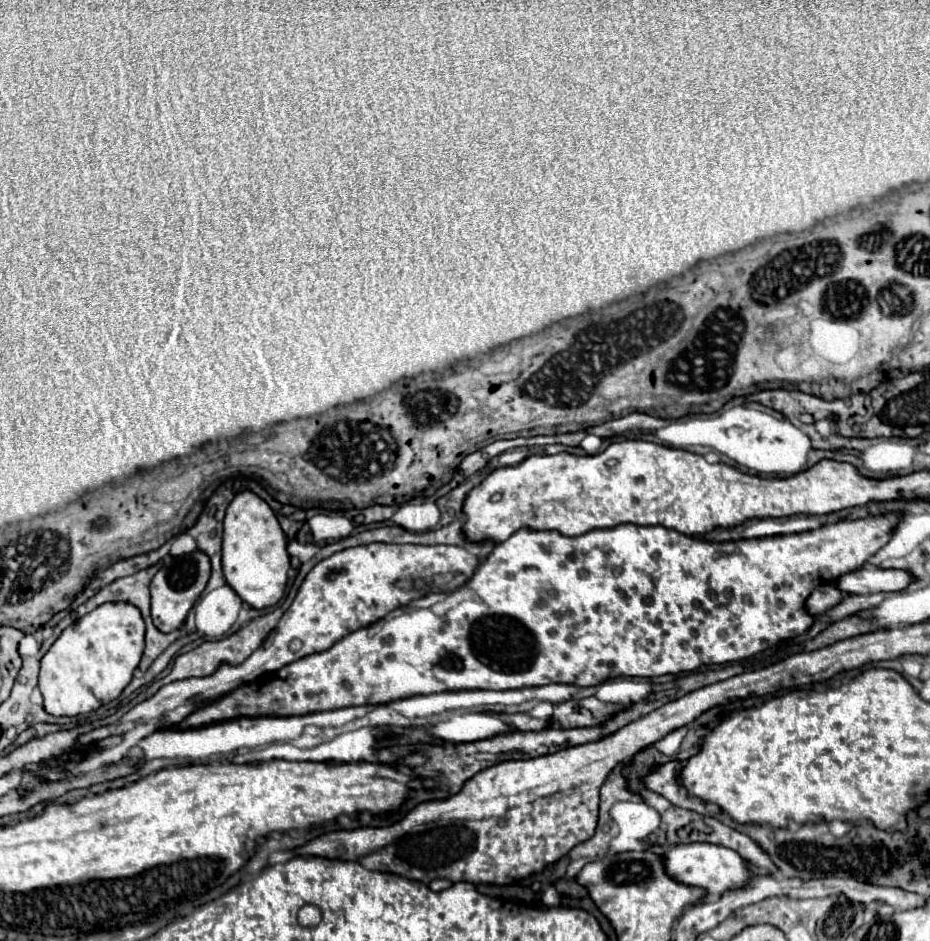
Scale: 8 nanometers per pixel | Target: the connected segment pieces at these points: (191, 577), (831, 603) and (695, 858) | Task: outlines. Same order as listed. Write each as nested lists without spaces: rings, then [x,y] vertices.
[[[196,550],[194,554],[190,554],[186,558],[174,560],[170,566],[162,566],[150,584],[154,626],[160,632],[178,630],[184,624],[188,610],[194,606],[194,602],[198,600],[198,596],[206,588],[208,578],[210,578],[210,558],[200,550]]]
[[[824,584],[824,586],[818,586],[812,596],[808,598],[808,610],[812,614],[824,614],[828,610],[832,610],[834,606],[838,606],[840,602],[844,600],[844,592],[834,586],[834,584]]]
[[[694,842],[688,846],[664,848],[662,854],[666,858],[668,874],[672,874],[672,878],[676,878],[678,882],[690,884],[690,886],[700,886],[716,898],[722,896],[724,892],[746,888],[750,882],[748,864],[744,862],[744,858],[740,858],[740,854],[736,854],[734,850],[728,850],[726,846],[712,846],[706,842]]]

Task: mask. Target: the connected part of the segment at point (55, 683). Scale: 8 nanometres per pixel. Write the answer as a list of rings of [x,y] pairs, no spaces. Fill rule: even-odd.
[[[108,602],[104,606],[98,606],[90,614],[70,624],[52,644],[52,648],[44,654],[38,680],[38,688],[44,696],[44,710],[52,716],[78,716],[94,712],[102,704],[116,700],[122,694],[122,690],[130,684],[132,674],[142,658],[142,650],[144,650],[144,620],[140,616],[140,610],[126,602]]]

